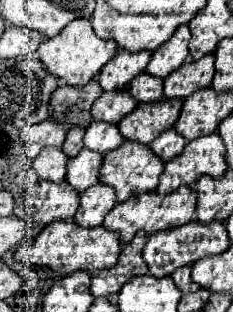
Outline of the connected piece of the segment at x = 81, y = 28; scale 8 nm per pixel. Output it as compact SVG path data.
M78 18L70 22L58 36L46 38L38 48L38 58L52 76L64 80L68 86L86 86L96 74L100 74L100 70L114 58L116 52L118 46L114 46L114 42L102 40L94 34L88 18Z

